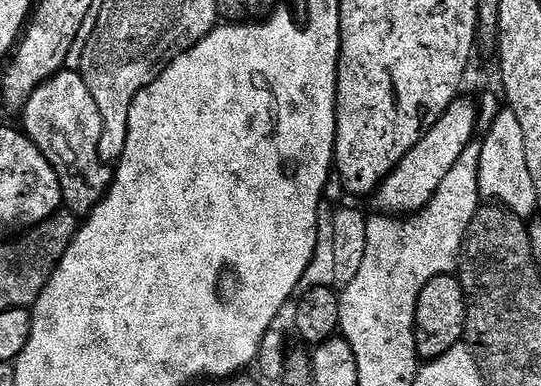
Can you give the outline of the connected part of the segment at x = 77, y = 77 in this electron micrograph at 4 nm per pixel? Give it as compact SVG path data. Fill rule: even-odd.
M70 72L57 73L26 100L20 125L34 146L54 164L62 184L65 208L71 213L86 215L102 202L110 190L114 169L100 157L103 131L100 107L96 99L92 99L92 91L81 72Z

